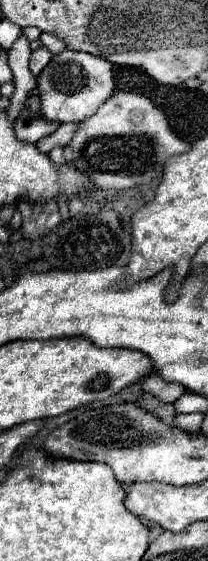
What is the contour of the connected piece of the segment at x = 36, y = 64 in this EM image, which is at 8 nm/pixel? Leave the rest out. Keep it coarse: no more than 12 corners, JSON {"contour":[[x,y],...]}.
{"contour":[[44,47],[32,53],[30,73],[38,79],[40,71],[52,59],[52,53]]}

